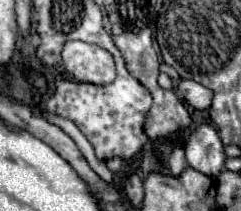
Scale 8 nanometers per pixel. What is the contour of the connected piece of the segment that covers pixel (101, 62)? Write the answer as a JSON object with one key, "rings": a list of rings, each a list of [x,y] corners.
{"rings":[[[69,41],[63,49],[63,65],[75,81],[109,85],[115,79],[115,63],[105,49],[83,41]]]}

